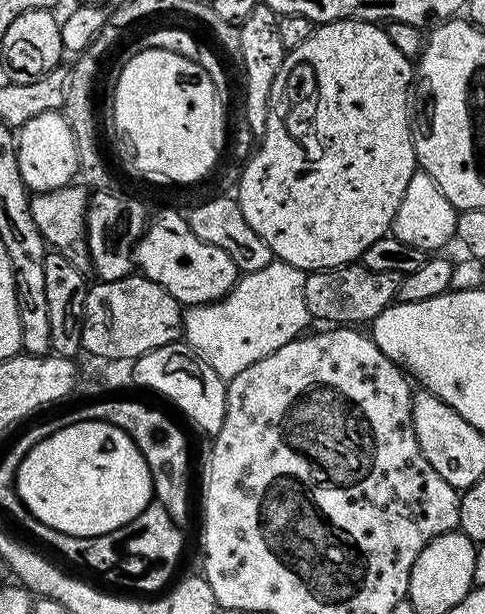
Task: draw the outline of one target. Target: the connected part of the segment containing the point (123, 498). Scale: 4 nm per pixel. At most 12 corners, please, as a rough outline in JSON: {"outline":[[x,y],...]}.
{"outline":[[79,418],[18,466],[31,516],[109,535],[154,495],[140,449]]}

